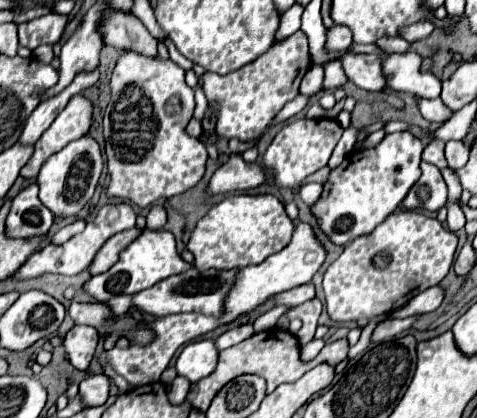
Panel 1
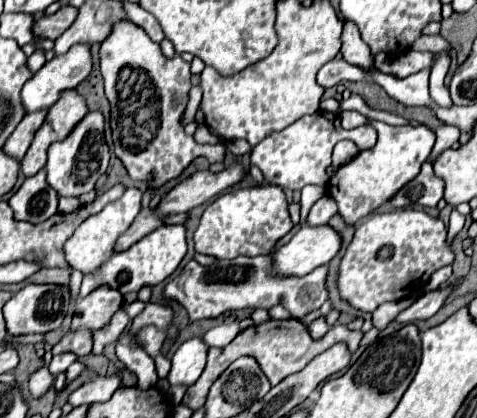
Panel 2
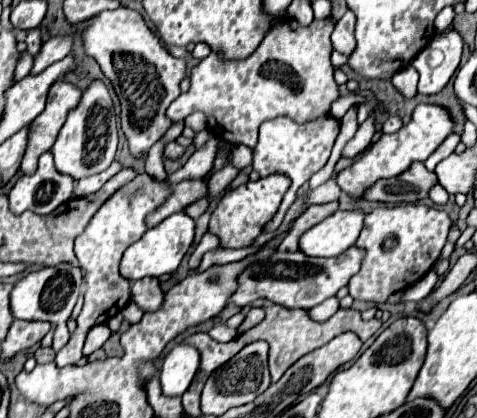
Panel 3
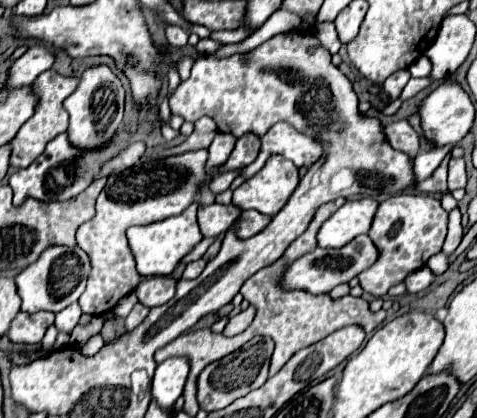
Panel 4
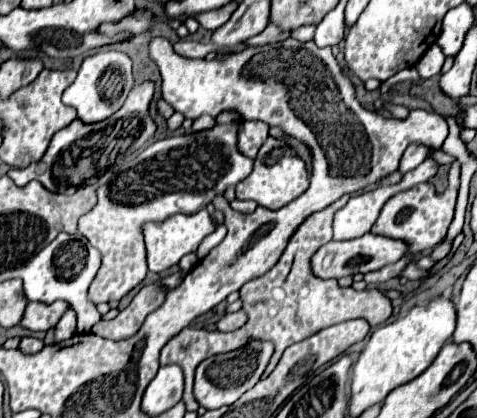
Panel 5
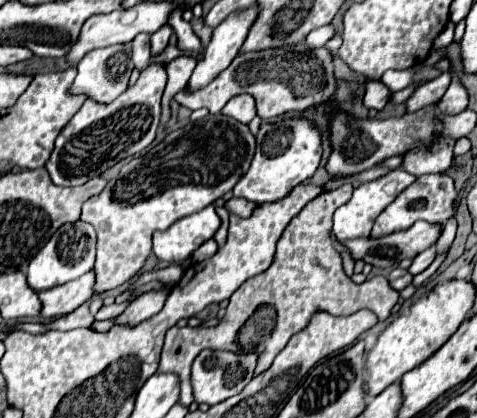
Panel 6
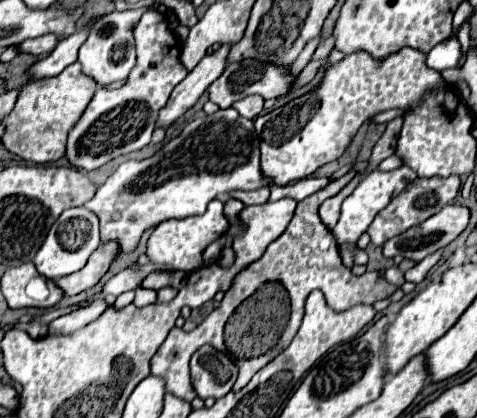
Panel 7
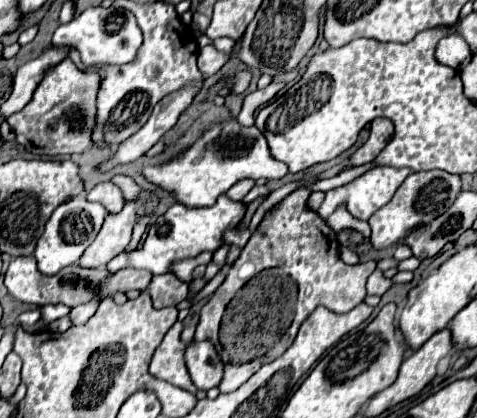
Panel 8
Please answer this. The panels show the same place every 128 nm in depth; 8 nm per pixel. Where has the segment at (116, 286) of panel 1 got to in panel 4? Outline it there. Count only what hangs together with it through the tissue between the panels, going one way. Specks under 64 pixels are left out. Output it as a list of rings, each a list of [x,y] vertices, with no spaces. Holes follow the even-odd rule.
[[[222,132],[216,134],[216,138],[212,140],[212,144],[208,148],[210,150],[210,158],[208,158],[208,164],[206,164],[208,172],[210,172],[210,168],[224,164],[228,160],[228,156],[234,148],[234,142],[236,142],[236,138],[232,134],[222,134]],[[198,202],[192,208],[186,208],[180,216],[170,216],[166,220],[158,220],[144,226],[128,228],[128,242],[132,244],[132,252],[136,252],[136,268],[142,276],[168,276],[178,266],[178,262],[204,238],[198,226]]]

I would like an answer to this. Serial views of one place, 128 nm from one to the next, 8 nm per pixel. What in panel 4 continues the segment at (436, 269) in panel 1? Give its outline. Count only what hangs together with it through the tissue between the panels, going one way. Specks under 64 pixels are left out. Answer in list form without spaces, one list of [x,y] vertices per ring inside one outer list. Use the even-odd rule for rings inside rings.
[[[400,192],[400,194],[386,198],[384,202],[380,202],[372,228],[368,232],[372,242],[380,248],[380,256],[372,268],[364,270],[358,276],[362,290],[370,292],[374,296],[384,296],[384,294],[376,294],[374,290],[382,290],[380,286],[384,286],[384,290],[388,292],[394,284],[402,282],[408,272],[422,268],[430,256],[440,252],[444,238],[446,238],[446,230],[448,230],[448,212],[442,208],[440,200],[432,194]],[[364,280],[366,282],[370,280],[366,284],[370,288],[366,288],[362,284]]]

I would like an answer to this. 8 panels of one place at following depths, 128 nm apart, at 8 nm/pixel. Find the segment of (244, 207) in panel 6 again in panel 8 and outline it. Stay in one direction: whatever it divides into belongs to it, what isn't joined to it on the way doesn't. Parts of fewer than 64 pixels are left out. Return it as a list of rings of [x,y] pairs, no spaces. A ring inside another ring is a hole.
[[[242,180],[242,182],[236,182],[230,190],[228,190],[228,198],[232,198],[232,200],[242,200],[250,190],[252,190],[252,186],[254,186],[254,182],[252,180]]]

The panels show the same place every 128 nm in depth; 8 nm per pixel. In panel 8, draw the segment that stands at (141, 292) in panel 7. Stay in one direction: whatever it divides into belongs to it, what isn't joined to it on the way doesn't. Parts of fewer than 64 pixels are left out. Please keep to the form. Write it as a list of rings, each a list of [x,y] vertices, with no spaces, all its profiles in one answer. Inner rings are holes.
[[[16,256],[16,258],[12,258],[12,262],[6,270],[4,284],[10,292],[10,296],[20,300],[20,302],[28,302],[28,304],[36,304],[36,306],[58,304],[58,302],[62,302],[66,306],[78,306],[78,304],[86,304],[94,298],[104,300],[108,296],[114,296],[116,292],[126,294],[128,290],[144,290],[148,286],[150,278],[152,278],[152,272],[132,270],[130,267],[122,268],[118,272],[110,274],[106,266],[84,268],[80,264],[70,264],[54,276],[44,276],[38,272],[34,256]]]

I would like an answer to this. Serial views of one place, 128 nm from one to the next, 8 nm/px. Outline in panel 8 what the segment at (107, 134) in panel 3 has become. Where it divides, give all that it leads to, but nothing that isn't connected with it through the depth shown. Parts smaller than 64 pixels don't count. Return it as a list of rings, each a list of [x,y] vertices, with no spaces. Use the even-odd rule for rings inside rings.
[[[86,8],[78,18],[74,18],[68,24],[62,24],[54,36],[52,36],[52,44],[54,46],[76,46],[80,56],[82,56],[82,64],[84,66],[92,66],[92,64],[124,64],[134,60],[140,44],[142,44],[142,32],[140,26],[134,18],[134,14],[126,8]]]

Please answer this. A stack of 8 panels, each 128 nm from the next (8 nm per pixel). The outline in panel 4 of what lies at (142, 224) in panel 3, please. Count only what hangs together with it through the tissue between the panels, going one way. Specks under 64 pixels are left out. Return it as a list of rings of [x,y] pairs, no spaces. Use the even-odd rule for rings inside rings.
[[[200,148],[178,156],[138,162],[134,168],[128,168],[120,176],[114,176],[106,182],[96,200],[94,218],[84,222],[76,234],[76,242],[92,260],[92,276],[78,300],[83,313],[104,314],[112,310],[122,296],[130,294],[140,284],[142,276],[136,270],[126,230],[132,224],[148,224],[152,220],[164,220],[168,216],[182,214],[194,200],[200,198],[202,190],[206,188],[206,162],[208,150]]]

